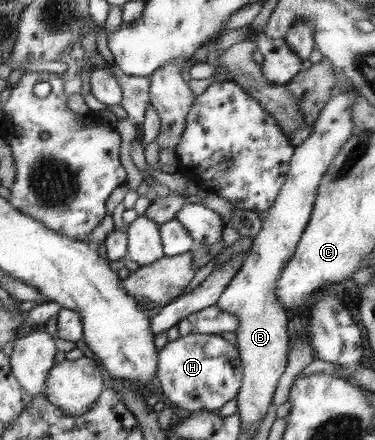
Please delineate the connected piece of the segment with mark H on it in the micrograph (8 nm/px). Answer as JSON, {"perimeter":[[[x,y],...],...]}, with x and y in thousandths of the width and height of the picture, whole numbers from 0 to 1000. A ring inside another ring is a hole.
{"perimeter":[[[501,759],[480,773],[448,777],[421,809],[419,861],[427,864],[440,911],[456,923],[512,939],[531,932],[581,934],[637,898],[648,864],[637,795],[589,761]]]}

